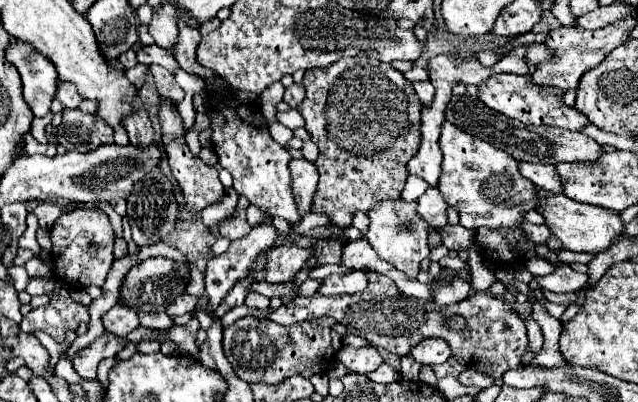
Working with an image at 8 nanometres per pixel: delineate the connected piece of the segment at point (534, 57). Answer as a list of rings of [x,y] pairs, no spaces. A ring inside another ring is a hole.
[[[531,43],[531,45],[527,45],[527,59],[529,59],[529,65],[531,67],[537,67],[545,59],[551,57],[551,51],[545,49],[545,47],[547,47],[545,43]]]

